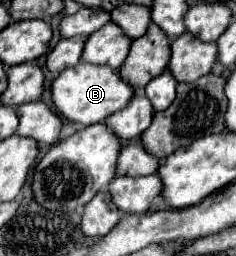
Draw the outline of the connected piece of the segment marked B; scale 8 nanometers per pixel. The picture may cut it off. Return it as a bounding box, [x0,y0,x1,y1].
[52,63,134,125]

